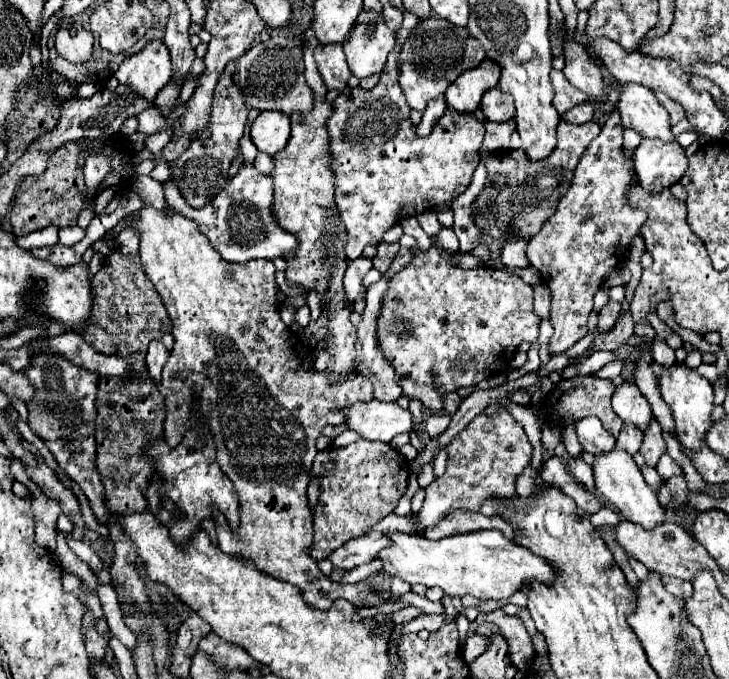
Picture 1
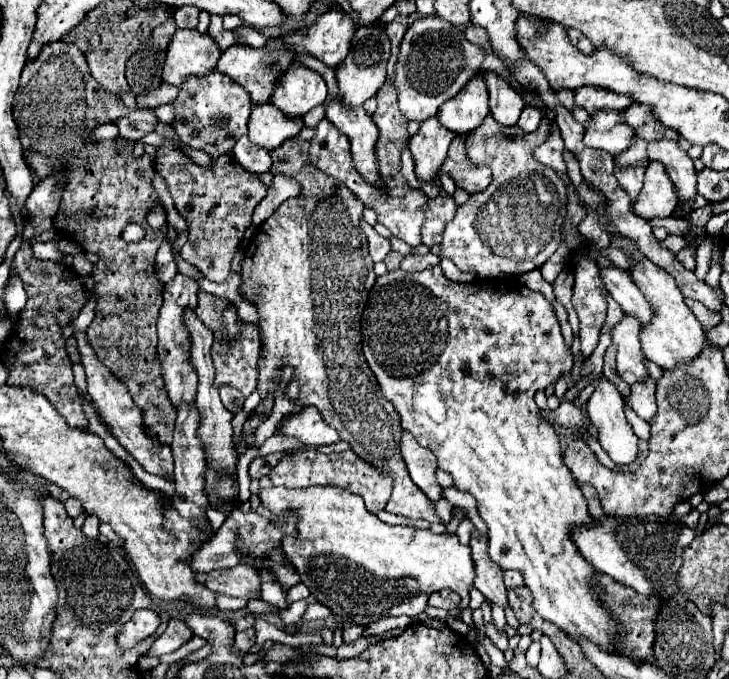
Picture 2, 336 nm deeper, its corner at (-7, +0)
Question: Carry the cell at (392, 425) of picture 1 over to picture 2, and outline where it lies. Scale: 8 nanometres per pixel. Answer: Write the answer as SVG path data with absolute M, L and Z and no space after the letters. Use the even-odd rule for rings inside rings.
M312 406L302 408L300 412L294 412L294 414L286 414L280 420L276 434L292 436L304 446L314 446L314 448L334 444L340 440L336 430L324 424L324 420L320 420L320 414Z

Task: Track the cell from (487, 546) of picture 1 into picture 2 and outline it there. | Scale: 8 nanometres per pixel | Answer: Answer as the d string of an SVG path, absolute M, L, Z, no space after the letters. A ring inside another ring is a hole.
M310 486L310 488L262 488L258 492L262 506L266 506L274 516L284 518L292 512L296 520L296 534L286 534L282 538L284 556L296 568L302 584L310 588L310 594L324 606L328 606L336 616L348 618L356 624L372 624L388 616L416 616L424 612L432 592L450 588L460 594L460 610L468 606L468 590L474 580L474 564L470 558L470 548L458 542L458 536L432 534L430 530L420 530L412 526L390 526L370 514L364 500L338 486Z

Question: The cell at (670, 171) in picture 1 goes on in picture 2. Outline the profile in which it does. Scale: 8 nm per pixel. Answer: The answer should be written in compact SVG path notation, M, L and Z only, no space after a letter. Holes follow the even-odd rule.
M650 162L644 186L634 200L634 214L644 220L652 220L672 216L674 210L676 210L676 194L672 182L668 180L664 166L660 162Z

